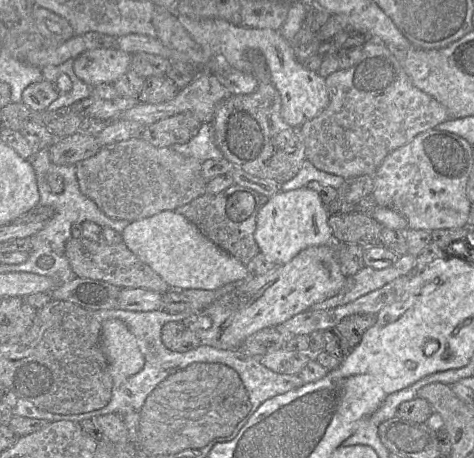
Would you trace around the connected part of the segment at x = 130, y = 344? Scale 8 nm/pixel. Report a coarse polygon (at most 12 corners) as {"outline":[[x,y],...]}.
{"outline":[[105,320],[100,344],[113,382],[142,370],[144,356],[123,321]]}

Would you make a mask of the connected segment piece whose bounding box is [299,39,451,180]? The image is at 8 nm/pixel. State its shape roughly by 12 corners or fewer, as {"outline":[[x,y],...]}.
{"outline":[[391,48],[325,78],[305,157],[346,179],[451,119]]}

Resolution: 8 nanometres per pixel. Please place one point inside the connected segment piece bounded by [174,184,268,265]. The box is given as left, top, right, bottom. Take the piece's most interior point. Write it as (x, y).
(228, 219)

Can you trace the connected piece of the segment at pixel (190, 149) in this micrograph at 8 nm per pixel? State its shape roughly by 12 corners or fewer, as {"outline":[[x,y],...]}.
{"outline":[[212,122],[185,144],[170,148],[204,162],[224,156],[214,142]]}

